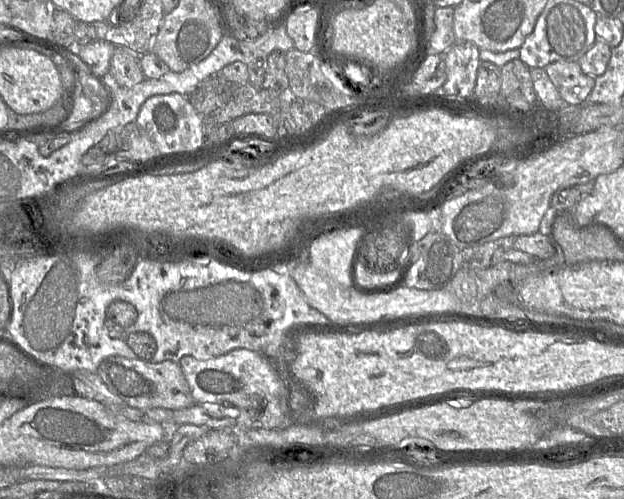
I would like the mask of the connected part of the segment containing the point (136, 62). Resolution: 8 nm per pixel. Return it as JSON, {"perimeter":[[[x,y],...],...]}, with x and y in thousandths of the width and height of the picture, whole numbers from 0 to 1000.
{"perimeter":[[[184,94],[175,144],[189,170],[212,174],[234,158],[226,136],[224,112],[204,94]]]}

